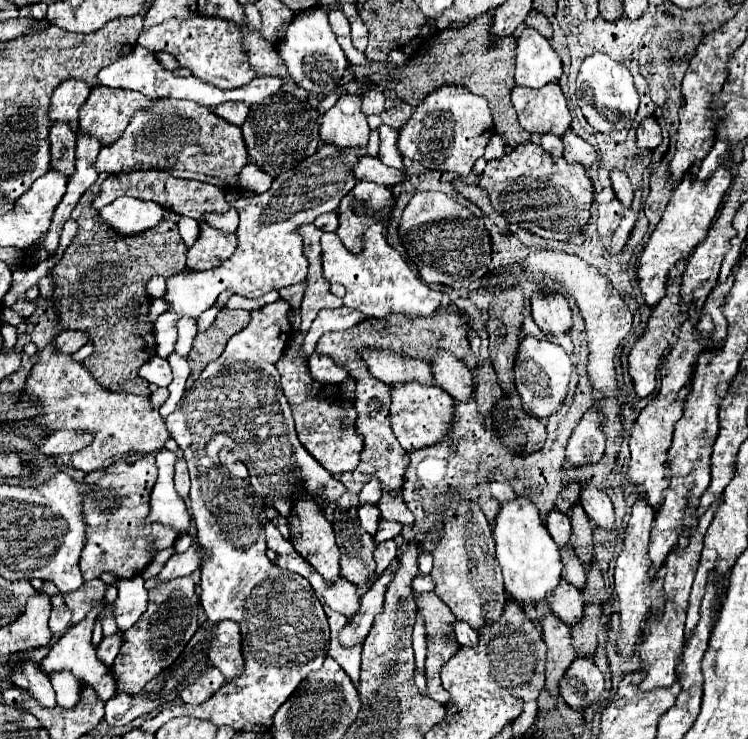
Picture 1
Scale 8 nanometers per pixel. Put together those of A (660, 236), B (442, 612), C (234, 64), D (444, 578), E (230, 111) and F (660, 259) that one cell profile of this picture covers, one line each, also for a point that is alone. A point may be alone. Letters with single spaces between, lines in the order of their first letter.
A F
B
C
D
E

